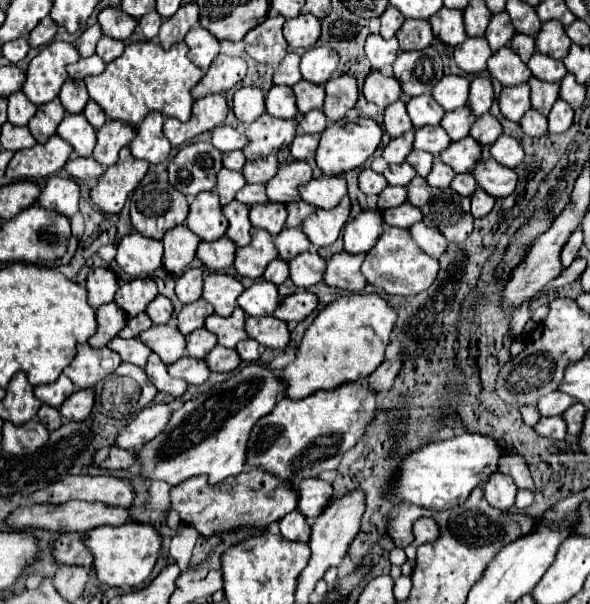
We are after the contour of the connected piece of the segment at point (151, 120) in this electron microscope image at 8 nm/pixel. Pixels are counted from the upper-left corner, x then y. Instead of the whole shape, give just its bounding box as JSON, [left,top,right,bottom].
[129,111,171,163]

